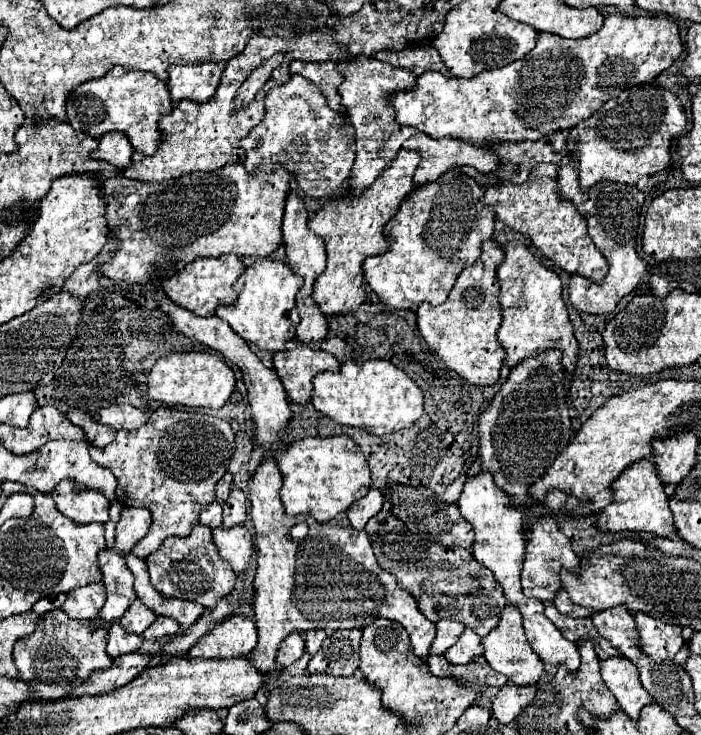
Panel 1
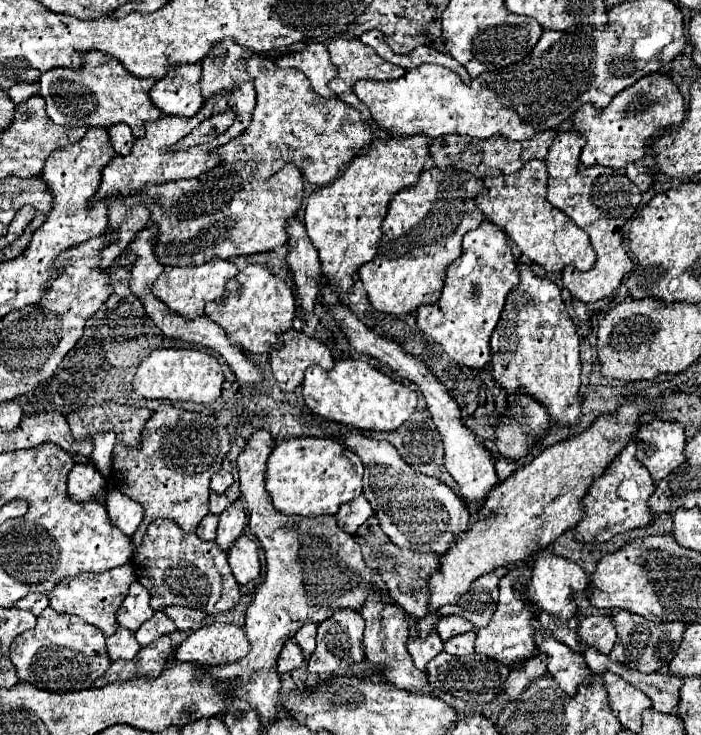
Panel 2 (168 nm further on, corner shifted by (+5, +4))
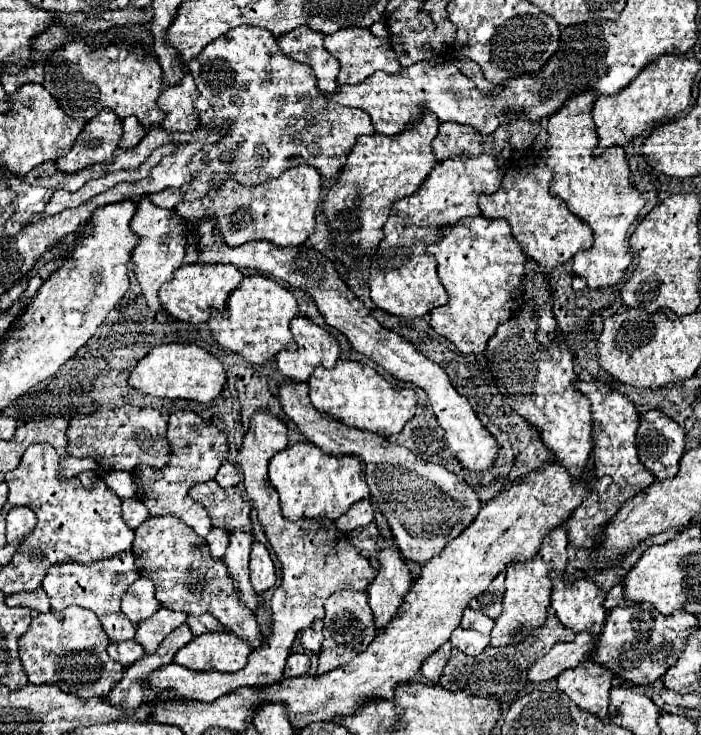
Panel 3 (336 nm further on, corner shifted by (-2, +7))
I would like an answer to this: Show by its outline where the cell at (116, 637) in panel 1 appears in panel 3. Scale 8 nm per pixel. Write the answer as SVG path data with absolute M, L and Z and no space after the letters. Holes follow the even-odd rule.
M124 640L124 642L112 642L108 646L108 656L116 662L120 662L122 666L134 664L136 660L140 660L144 656L144 648L136 642L136 640Z

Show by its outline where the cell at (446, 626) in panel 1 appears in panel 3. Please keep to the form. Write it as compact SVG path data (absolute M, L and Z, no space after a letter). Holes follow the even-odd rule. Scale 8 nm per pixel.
M466 608L466 610L464 610L460 628L464 628L464 630L470 628L470 630L476 630L476 632L480 632L480 634L490 634L492 626L494 626L494 620L492 620L492 618L484 616L484 614L480 614L480 612L474 612L472 608Z

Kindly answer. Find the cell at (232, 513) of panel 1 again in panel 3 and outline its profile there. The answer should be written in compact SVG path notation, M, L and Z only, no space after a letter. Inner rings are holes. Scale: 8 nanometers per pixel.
M232 530L230 532L230 544L226 548L224 554L224 564L228 566L236 590L240 592L244 604L248 604L248 608L252 608L252 612L256 612L256 592L250 584L248 578L248 554L250 554L250 546L252 546L252 536L244 530Z

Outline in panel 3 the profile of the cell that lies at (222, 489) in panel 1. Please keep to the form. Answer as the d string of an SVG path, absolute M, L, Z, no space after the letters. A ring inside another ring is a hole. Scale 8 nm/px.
M226 460L226 462L220 466L218 474L216 474L216 482L218 482L220 486L236 486L236 484L240 482L240 474L238 474L236 466Z

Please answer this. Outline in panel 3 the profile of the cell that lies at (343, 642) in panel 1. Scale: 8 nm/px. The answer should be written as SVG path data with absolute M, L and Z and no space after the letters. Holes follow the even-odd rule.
M352 590L336 592L326 600L324 608L326 608L324 642L322 642L322 650L318 654L318 674L346 666L350 660L354 660L358 654L362 654L376 636L374 616L368 606L366 592L352 592Z

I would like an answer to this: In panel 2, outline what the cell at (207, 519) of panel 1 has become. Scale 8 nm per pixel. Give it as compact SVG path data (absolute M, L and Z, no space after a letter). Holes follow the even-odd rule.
M209 513L209 515L199 523L199 527L197 527L197 537L199 537L201 541L215 541L217 521L219 521L219 517Z

